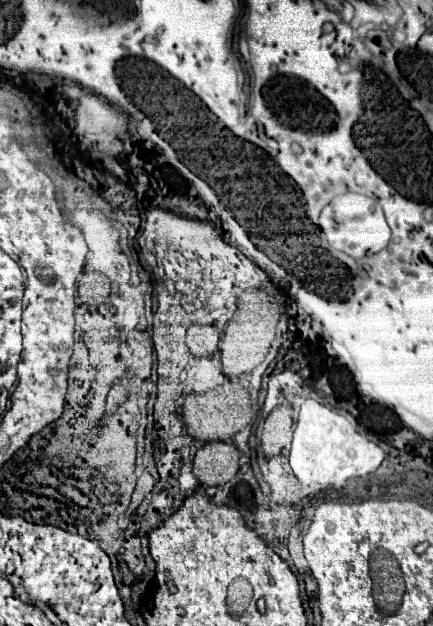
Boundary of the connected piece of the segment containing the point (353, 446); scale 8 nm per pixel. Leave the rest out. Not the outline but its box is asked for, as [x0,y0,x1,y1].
[290,398,386,490]

